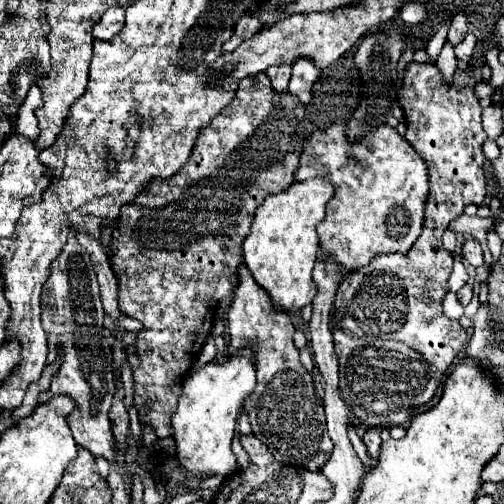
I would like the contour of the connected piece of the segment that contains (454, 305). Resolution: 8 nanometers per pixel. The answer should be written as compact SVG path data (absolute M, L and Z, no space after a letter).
M448 293L446 299L444 299L444 313L450 317L450 319L460 319L464 315L464 305L460 303L460 299L456 297L456 293Z

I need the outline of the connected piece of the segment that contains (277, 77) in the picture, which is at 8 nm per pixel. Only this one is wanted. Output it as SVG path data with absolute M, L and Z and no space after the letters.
M288 63L272 65L272 67L266 71L266 75L268 75L268 77L270 77L270 81L272 81L274 91L286 91L286 89L288 89L290 71L292 71L292 65L288 67Z

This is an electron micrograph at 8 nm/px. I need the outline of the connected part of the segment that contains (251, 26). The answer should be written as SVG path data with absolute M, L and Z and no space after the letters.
M256 13L242 15L242 17L240 17L240 23L236 23L236 35L234 35L228 43L224 43L224 53L234 51L244 39L252 37L252 35L254 35L256 31L260 31L260 29L262 29L262 23L260 23L260 19L256 17Z

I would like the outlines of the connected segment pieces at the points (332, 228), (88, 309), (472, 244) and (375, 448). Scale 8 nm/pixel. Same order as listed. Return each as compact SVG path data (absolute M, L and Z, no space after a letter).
M344 123L330 125L326 131L312 133L300 155L296 181L312 177L328 177L336 189L334 199L326 207L326 219L318 225L318 237L322 251L332 253L348 273L368 265L372 257L380 253L406 253L420 237L424 205L428 199L428 165L420 153L416 153L416 149L396 133L396 129L382 125L372 135L364 135L364 139L356 145L348 143L344 135Z
M68 227L68 241L50 265L50 277L42 289L42 327L48 335L48 363L56 357L58 347L64 347L64 363L60 373L52 379L52 387L40 403L52 399L52 395L72 395L80 403L80 411L68 415L68 425L76 443L88 449L94 457L112 455L112 429L108 411L116 391L112 379L112 347L104 337L104 309L98 293L96 271L90 263L90 255L76 241L76 231Z
M468 239L468 241L462 245L462 253L464 253L464 259L466 259L472 267L482 267L482 265L484 265L482 249L480 249L480 243L478 243L476 239Z
M368 429L368 431L364 433L362 441L364 441L364 445L368 447L368 453L374 455L374 457L378 457L378 453L380 453L380 443L382 443L378 431L376 431L376 429Z

